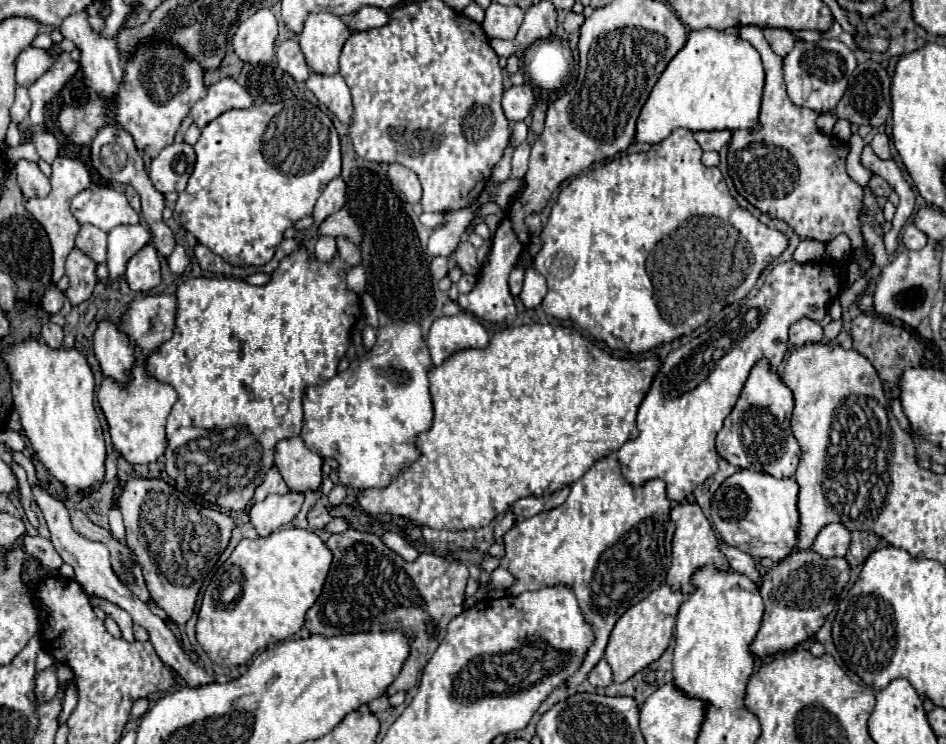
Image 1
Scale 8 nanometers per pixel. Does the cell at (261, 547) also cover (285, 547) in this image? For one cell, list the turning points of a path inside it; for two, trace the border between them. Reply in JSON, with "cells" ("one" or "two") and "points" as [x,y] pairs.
{"cells":"one","points":[[273,544]]}

